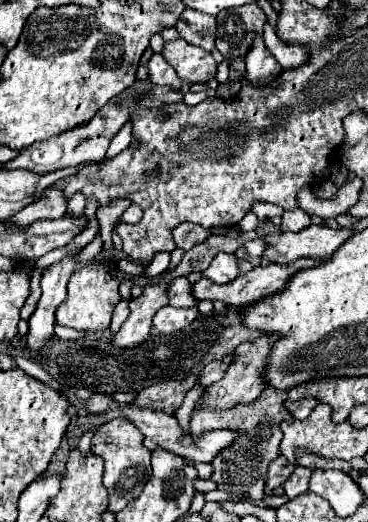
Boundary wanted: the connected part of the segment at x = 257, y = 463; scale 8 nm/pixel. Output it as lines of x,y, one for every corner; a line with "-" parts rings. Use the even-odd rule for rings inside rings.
266,388
248,406
236,406
232,410
210,410
210,408
202,406
202,408
196,408
192,412
190,430
192,430
192,438
196,438
196,440
206,430
216,430
216,428
238,432
236,442
232,442
230,446
220,450
220,454
214,456
214,460
210,462
212,470
214,470
210,480
216,482
218,490
230,490
232,496
240,496
240,498
248,496
246,490
262,490
262,498
264,498
268,466
270,466
272,460
278,458
278,444
282,440
280,422
291,416
282,404
286,398
288,398
286,392

